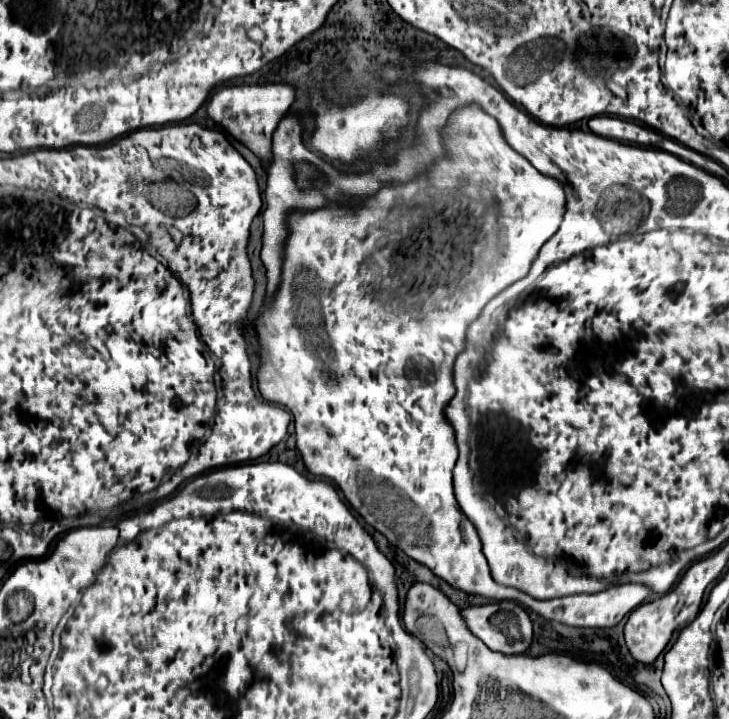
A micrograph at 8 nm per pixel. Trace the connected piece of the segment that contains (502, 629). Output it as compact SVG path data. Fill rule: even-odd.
M498 601L498 603L480 605L480 607L468 607L468 609L462 609L462 617L466 619L470 631L476 637L480 637L488 647L492 647L492 651L514 655L514 653L526 653L532 645L532 639L534 639L532 621L528 613L522 607L518 607L518 603L514 601ZM518 629L520 629L520 641L518 641Z

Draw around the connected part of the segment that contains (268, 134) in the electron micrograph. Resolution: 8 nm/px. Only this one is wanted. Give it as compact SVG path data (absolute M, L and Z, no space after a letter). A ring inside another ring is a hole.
M288 83L222 87L210 97L208 115L218 125L222 125L234 139L246 145L268 169L272 165L272 133L276 131L280 119L288 113L294 101L296 101L296 87Z

